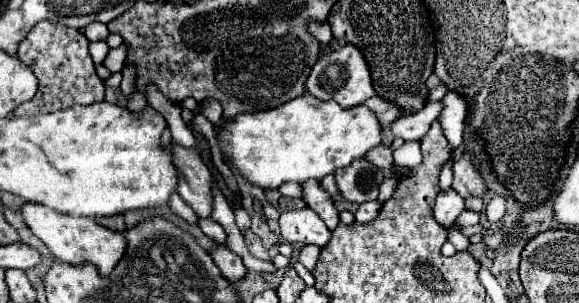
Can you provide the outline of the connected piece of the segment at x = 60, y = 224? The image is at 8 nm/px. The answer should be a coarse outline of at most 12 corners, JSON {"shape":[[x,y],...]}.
{"shape":[[26,202],[24,224],[58,260],[108,276],[124,234]]}

